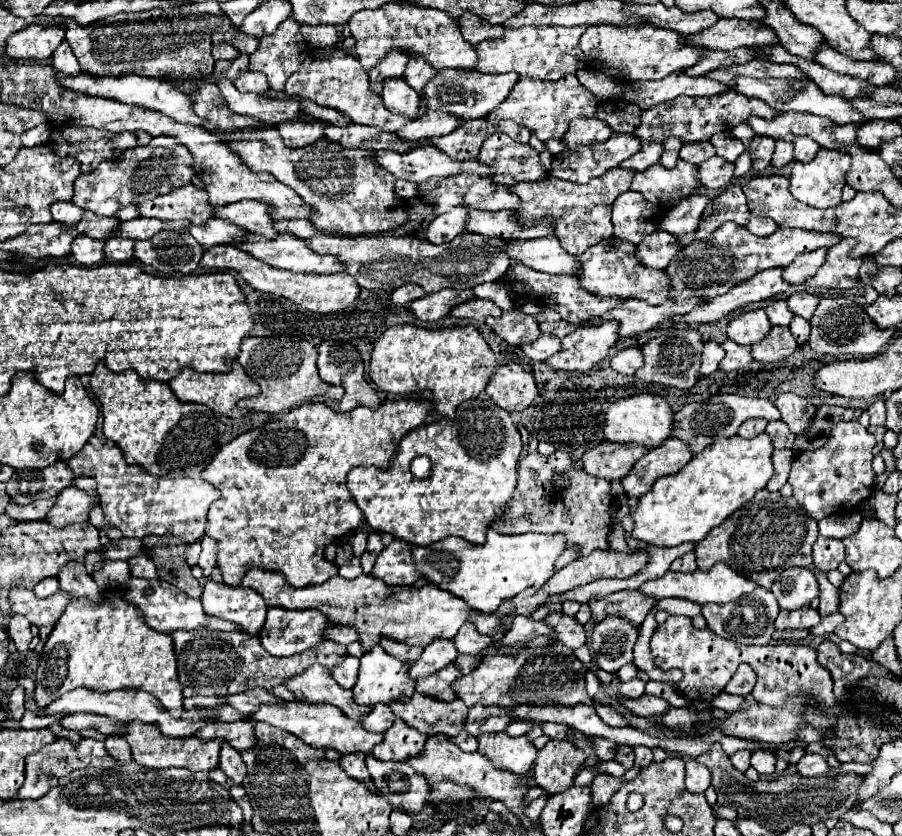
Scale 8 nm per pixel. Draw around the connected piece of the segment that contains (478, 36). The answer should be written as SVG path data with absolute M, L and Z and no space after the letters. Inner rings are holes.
M463 15L463 19L459 19L459 27L463 33L463 39L467 39L467 43L481 43L483 39L495 39L499 35L503 35L503 27L491 27L491 23L483 23L483 19L475 19L475 15Z

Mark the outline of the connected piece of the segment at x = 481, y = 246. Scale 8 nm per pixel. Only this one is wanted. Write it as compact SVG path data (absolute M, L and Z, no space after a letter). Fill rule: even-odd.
M274 220L278 233L289 233L297 239L303 239L311 251L319 255L335 255L345 267L347 273L365 289L397 289L405 283L417 283L427 293L441 289L465 289L465 285L475 287L479 283L497 281L511 261L503 255L501 239L487 239L481 235L461 233L451 243L431 245L417 237L335 237L327 231L315 229L309 221ZM289 223L289 231L282 231Z

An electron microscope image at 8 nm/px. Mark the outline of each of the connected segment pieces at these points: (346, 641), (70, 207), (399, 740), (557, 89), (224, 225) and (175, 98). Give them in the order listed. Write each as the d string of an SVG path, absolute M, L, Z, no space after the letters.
M353 627L328 628L324 632L324 636L328 640L332 640L346 646L359 640L359 636Z
M59 201L51 205L51 215L55 223L61 223L65 227L73 227L79 223L83 211L79 211L79 207L75 207L71 201Z
M397 719L391 731L385 731L385 741L371 751L381 761L407 761L425 749L427 735L415 731L405 721Z
M563 75L563 79L555 83L543 83L537 79L519 79L511 89L509 97L491 109L485 117L487 123L499 125L509 119L521 127L527 127L539 141L547 143L549 139L561 139L569 127L569 121L575 117L593 117L597 99L589 89L585 89L575 75Z
M209 219L205 225L197 227L197 225L191 225L189 227L189 233L205 247L213 247L213 245L221 245L221 243L227 243L229 239L233 237L239 237L243 235L243 229L235 227L233 223L227 223L225 219Z
M57 71L57 83L61 87L67 87L71 91L79 91L79 93L85 93L85 95L115 99L119 103L127 103L127 105L137 105L137 107L143 107L143 109L159 111L159 113L175 119L177 123L201 125L201 119L195 115L189 95L181 93L171 83L167 83L165 79L147 79L147 77L139 77L139 75L125 75L125 77L93 77L93 75L87 75L87 73L65 75L65 73Z

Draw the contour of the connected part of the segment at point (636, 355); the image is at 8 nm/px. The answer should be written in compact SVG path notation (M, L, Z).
M637 347L623 349L611 359L611 367L621 375L633 375L641 365L643 365L643 355L641 349Z

